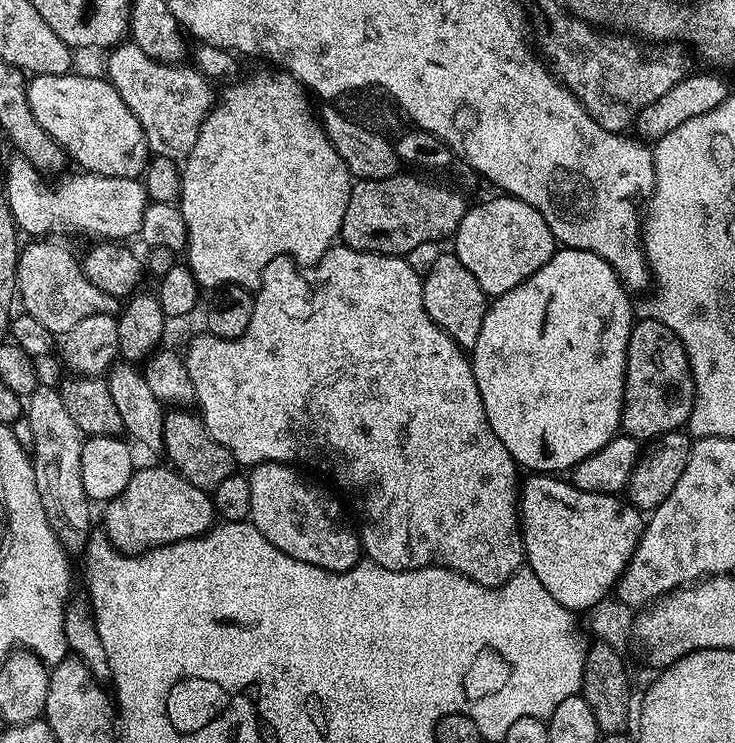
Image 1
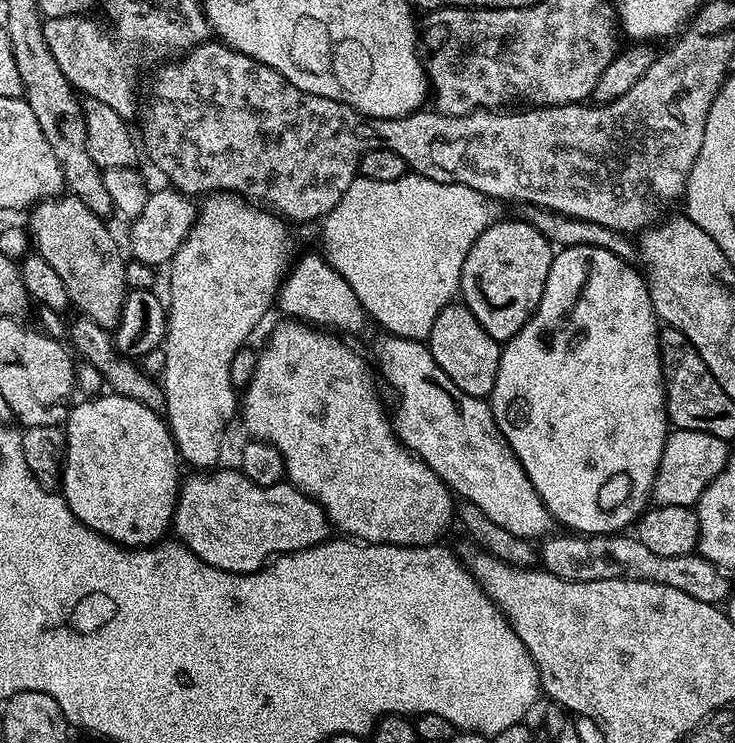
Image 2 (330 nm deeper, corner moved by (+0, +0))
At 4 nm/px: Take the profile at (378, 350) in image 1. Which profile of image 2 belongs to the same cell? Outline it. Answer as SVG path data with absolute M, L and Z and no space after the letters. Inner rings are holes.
M291 318L281 319L281 324L268 336L264 349L259 349L256 358L256 369L250 378L248 387L242 392L242 420L244 416L244 428L249 432L248 436L253 440L261 440L278 450L282 454L284 463L284 475L287 483L294 485L300 492L305 492L314 502L318 502L328 515L328 523L337 533L365 544L397 544L398 546L410 546L420 548L423 544L435 544L441 538L440 535L454 524L454 493L445 484L434 470L430 470L419 458L413 456L396 436L396 430L392 426L389 413L384 413L384 404L380 401L380 392L376 389L377 377L373 369L347 344L339 335L328 330L321 330L311 324L305 324Z

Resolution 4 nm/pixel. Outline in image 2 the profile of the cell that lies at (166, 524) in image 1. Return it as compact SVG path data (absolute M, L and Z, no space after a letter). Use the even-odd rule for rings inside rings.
M223 468L208 470L203 474L192 474L196 476L190 477L189 480L187 477L178 488L176 514L172 518L172 528L174 529L174 533L176 532L175 539L183 544L185 548L191 550L199 560L206 562L210 566L214 566L218 570L226 570L227 572L259 572L265 564L269 563L275 557L283 556L285 552L297 552L298 550L309 548L329 539L330 525L328 523L328 515L324 512L324 508L318 502L311 500L305 492L300 492L294 485L287 482L281 482L274 486L258 486L250 478L244 476L240 470L231 472L230 469Z

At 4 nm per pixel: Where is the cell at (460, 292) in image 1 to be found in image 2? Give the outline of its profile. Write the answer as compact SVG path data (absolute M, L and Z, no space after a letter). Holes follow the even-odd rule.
M463 302L450 303L440 311L438 318L434 318L434 326L426 343L434 362L442 366L446 378L450 378L450 382L454 382L458 390L466 390L466 394L471 396L491 397L498 374L502 344L501 341L490 338L486 330L482 330L478 318L470 314Z

